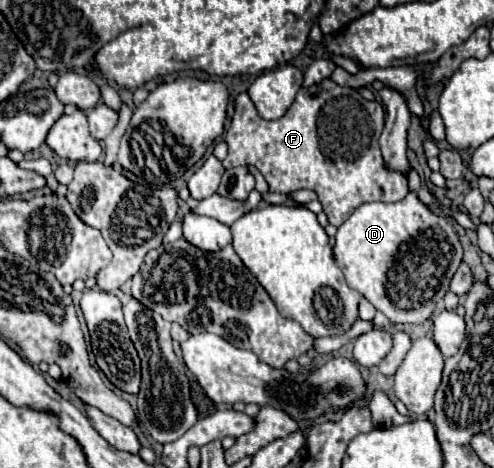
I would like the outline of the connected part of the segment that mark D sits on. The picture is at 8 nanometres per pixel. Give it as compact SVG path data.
M415 170L407 174L407 179L409 197L405 201L363 203L337 229L333 247L349 287L367 297L393 325L431 319L437 301L449 291L451 279L463 261L463 245L453 223L431 213L417 199L422 182Z

